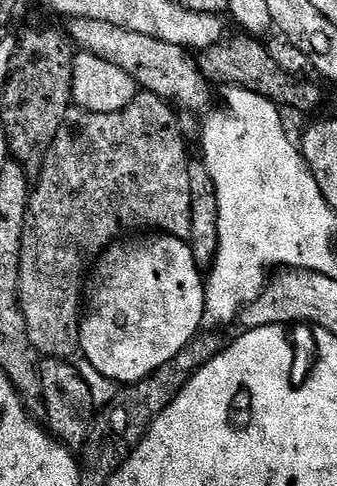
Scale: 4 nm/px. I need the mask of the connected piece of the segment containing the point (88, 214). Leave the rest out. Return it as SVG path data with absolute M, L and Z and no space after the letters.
M139 92L133 98L133 102L127 104L127 108L123 108L119 112L100 114L99 112L70 108L67 116L62 118L61 127L53 138L51 148L45 154L45 161L39 167L41 175L35 178L35 185L29 196L29 217L25 223L25 235L21 241L19 305L25 316L25 327L29 333L29 339L38 355L69 360L73 358L71 357L73 353L78 353L79 319L83 314L83 279L86 277L87 267L106 247L130 232L160 232L173 234L177 238L186 240L191 236L191 232L195 228L195 222L193 222L193 182L189 179L189 154L185 151L185 138L181 135L181 126L177 123L176 113L178 114L178 111L157 94Z

